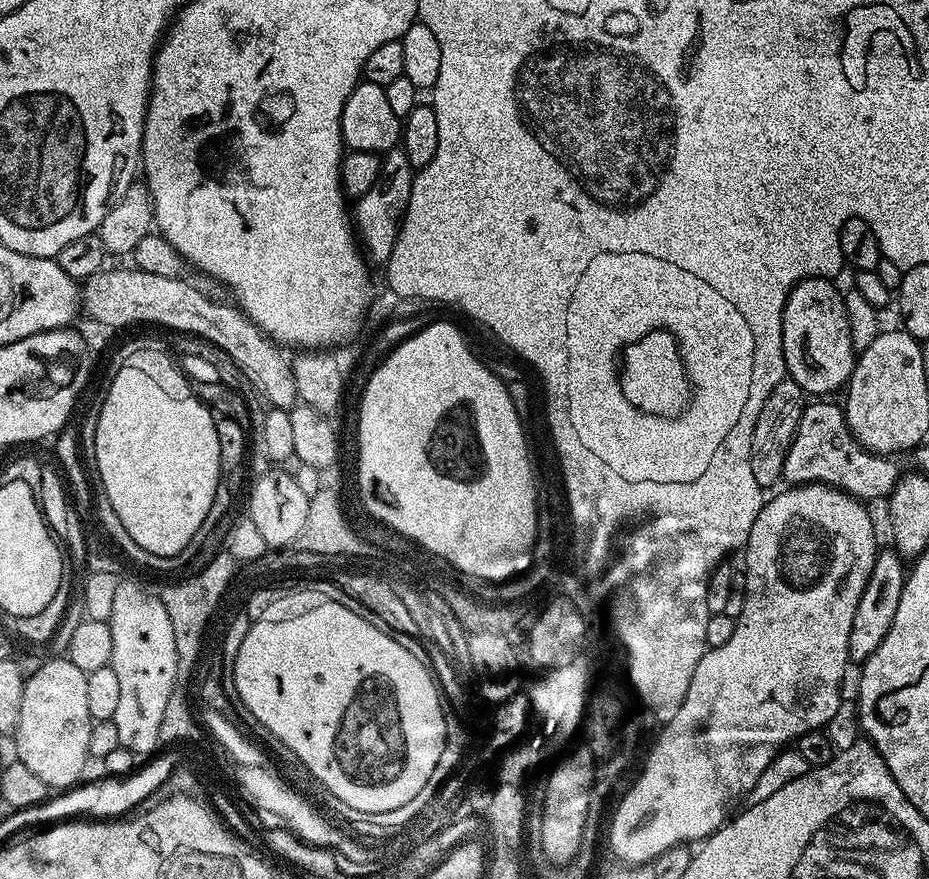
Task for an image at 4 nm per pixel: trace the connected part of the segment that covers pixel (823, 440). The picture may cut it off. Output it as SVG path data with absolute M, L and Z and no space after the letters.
M812 402L805 407L798 430L792 439L790 450L786 454L784 463L783 479L789 485L798 484L828 484L832 488L841 488L844 492L849 492L861 502L887 498L892 492L892 487L898 479L895 459L884 454L869 452L852 437L852 432L848 428L848 423L844 420L844 410L839 403L824 404L828 402Z

